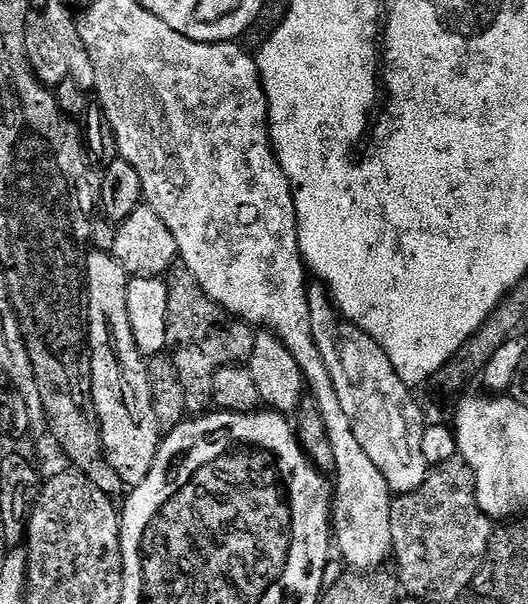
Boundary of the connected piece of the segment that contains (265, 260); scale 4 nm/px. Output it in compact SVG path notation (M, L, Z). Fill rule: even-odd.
M183 36L185 42L185 52L189 50L189 54L185 54L185 58L193 60L195 66L197 66L197 84L203 84L205 88L209 86L209 96L207 92L195 92L197 96L197 118L193 118L193 122L189 124L191 132L185 136L189 142L195 140L195 144L189 146L187 150L187 160L185 160L185 150L181 152L181 158L177 156L175 164L163 164L163 166L171 166L171 168L165 168L165 170L175 170L173 174L171 172L163 172L159 170L157 176L155 176L155 168L151 170L151 166L155 164L149 164L149 166L136 166L135 170L139 174L139 180L142 181L142 188L144 190L144 201L148 205L152 206L155 213L160 216L163 221L166 222L166 226L171 230L175 236L175 240L178 241L178 255L180 261L185 261L186 266L189 268L188 273L198 282L203 288L203 292L209 297L215 304L219 304L223 307L228 314L233 315L235 318L240 318L241 321L249 323L254 328L268 328L274 334L280 338L283 345L286 346L296 358L298 364L301 366L301 370L304 374L304 381L307 383L308 389L313 389L311 394L312 401L317 402L320 409L320 415L323 418L323 422L326 425L326 434L329 442L328 451L332 459L333 470L337 472L337 486L336 482L333 488L333 506L334 509L339 512L339 518L334 519L333 522L333 534L335 537L335 544L339 546L339 550L346 562L353 566L351 567L357 572L375 572L381 568L387 558L392 557L393 554L393 536L391 532L391 512L393 493L390 486L387 484L387 480L383 478L383 474L379 472L375 464L372 464L370 457L363 451L362 445L359 444L359 440L355 439L354 430L351 428L350 417L343 410L343 406L339 404L339 396L335 392L335 384L331 380L331 372L327 370L327 364L323 360L323 356L319 352L317 347L317 341L313 335L313 329L311 328L311 308L309 307L309 286L307 281L305 282L305 274L307 275L307 267L301 257L301 249L299 248L299 240L297 239L297 204L295 201L294 187L289 185L289 177L285 174L283 168L277 159L277 151L274 149L274 143L271 137L271 125L269 123L269 100L265 95L265 83L261 81L261 71L257 68L257 59L251 53L248 54L243 47L237 46L236 41L231 42L196 42L191 40L187 36ZM155 178L165 178L165 180L175 180L179 184L155 184Z

